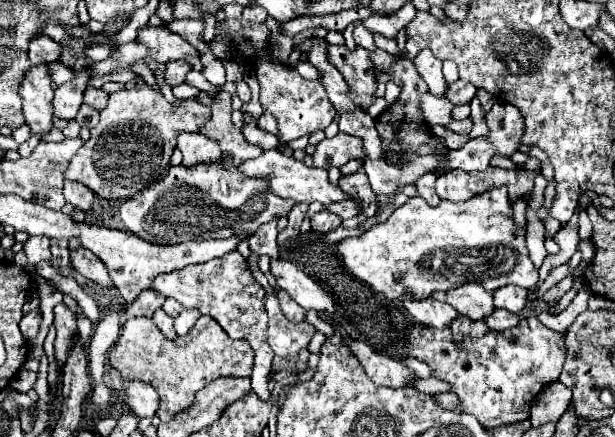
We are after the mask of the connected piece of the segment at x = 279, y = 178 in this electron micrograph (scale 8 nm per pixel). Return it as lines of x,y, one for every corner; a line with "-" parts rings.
268,149
268,151
262,151
262,155
258,159
244,161
240,165
240,173
248,175
248,177
264,177
268,181
268,187
272,189
272,193
276,193
280,197
290,197
298,203
320,201
322,205
328,205
332,201
348,199
348,195
344,195
338,187
332,187
328,183
328,171
326,169
306,167
302,161
296,161
294,157
284,155
280,149

